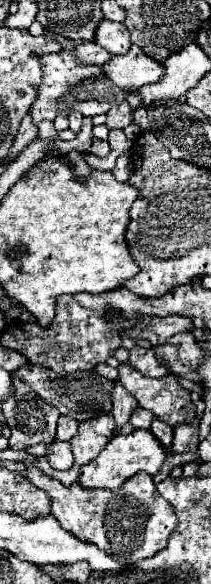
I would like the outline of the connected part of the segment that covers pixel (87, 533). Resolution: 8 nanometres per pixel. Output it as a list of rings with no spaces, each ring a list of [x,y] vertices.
[[[33,457],[25,461],[27,465],[27,479],[49,493],[51,497],[51,513],[71,531],[75,537],[83,541],[91,541],[97,547],[105,549],[111,557],[123,559],[123,565],[137,563],[141,559],[153,557],[157,551],[167,547],[167,539],[171,531],[177,527],[177,517],[173,507],[157,493],[155,483],[151,481],[149,473],[137,473],[123,487],[115,491],[105,489],[85,489],[79,483],[65,487],[57,479],[47,477],[43,471],[33,467]]]

